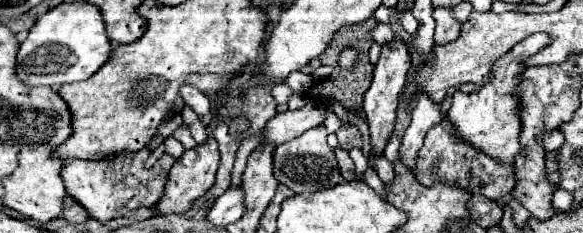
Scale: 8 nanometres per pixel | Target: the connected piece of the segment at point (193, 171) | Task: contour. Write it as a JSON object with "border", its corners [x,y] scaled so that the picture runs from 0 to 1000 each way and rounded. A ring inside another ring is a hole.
{"border":[[[360,584],[350,618],[340,618],[336,635],[319,644],[312,661],[312,678],[305,678],[298,695],[295,730],[292,730],[285,824],[281,824],[278,858],[268,876],[271,918],[295,918],[295,910],[309,918],[309,910],[319,910],[336,850],[350,841],[350,824],[364,807],[367,755],[370,755],[370,730],[374,730],[374,695],[377,695],[377,652],[374,652],[374,618],[367,601],[367,584]]]}

